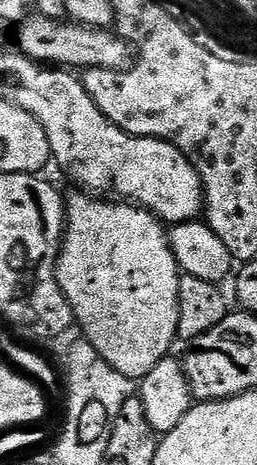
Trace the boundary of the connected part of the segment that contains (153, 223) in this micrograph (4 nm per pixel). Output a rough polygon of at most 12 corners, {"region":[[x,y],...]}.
{"region":[[67,196],[55,265],[82,335],[143,377],[177,340],[152,212]]}

